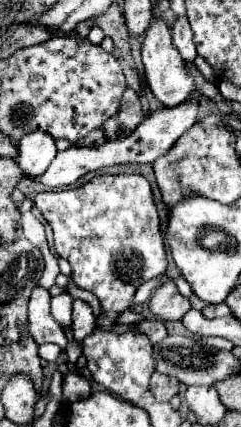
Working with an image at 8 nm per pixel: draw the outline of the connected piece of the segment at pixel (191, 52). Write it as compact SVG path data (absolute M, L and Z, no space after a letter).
M177 17L175 25L171 29L173 33L173 45L179 49L181 57L189 63L195 61L197 51L195 51L195 43L193 43L193 31L189 27L189 21L185 17Z

